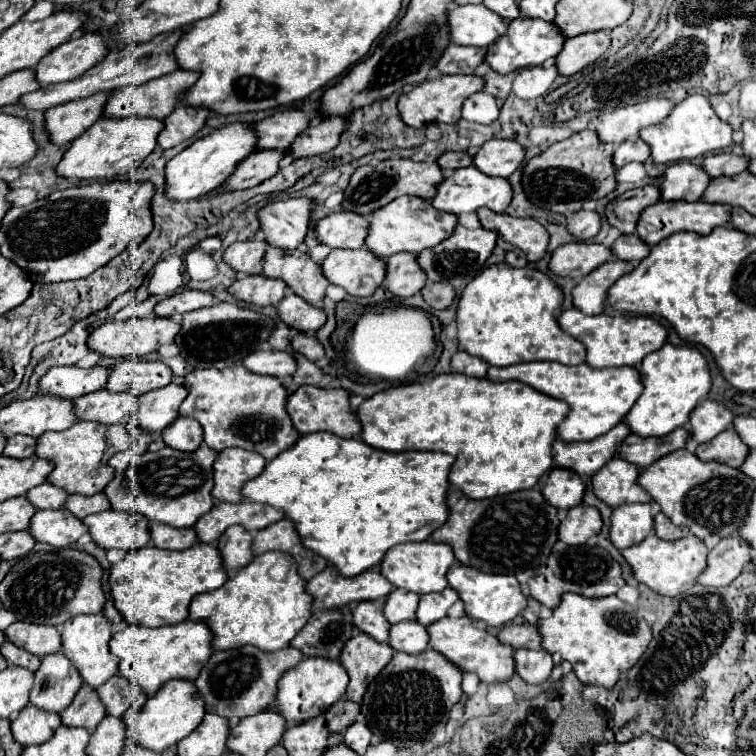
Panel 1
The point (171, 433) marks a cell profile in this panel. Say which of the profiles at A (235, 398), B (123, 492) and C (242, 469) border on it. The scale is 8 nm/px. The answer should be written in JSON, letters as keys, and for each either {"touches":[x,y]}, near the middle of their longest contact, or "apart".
{"A":{"touches":[196,422]},"B":{"touches":[183,451]},"C":"apart"}

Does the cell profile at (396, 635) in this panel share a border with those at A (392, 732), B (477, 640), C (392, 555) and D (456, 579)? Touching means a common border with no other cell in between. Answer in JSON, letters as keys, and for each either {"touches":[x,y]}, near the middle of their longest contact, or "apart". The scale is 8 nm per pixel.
{"A":{"touches":[410,653]},"B":{"touches":[427,635]},"C":"apart","D":"apart"}

